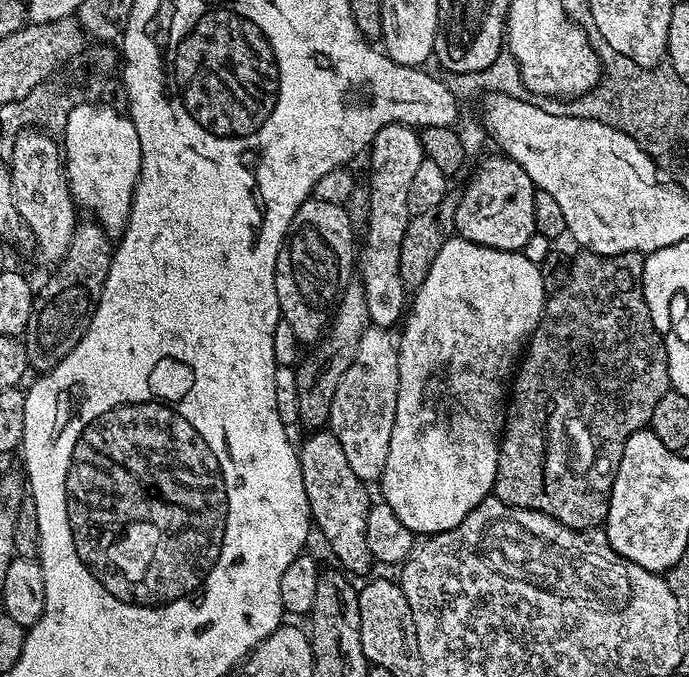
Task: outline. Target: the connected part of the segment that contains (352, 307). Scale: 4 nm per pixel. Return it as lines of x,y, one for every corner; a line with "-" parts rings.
349,282
340,295
332,313
332,322
328,325
324,339
311,349
308,357
299,361
295,369
298,392
299,423
308,430
320,430
330,421
330,406
334,402
334,390
338,390
338,382
342,382
342,374
354,362
354,354
358,354
358,342
362,342
362,334
370,326
368,307
364,285
360,282

